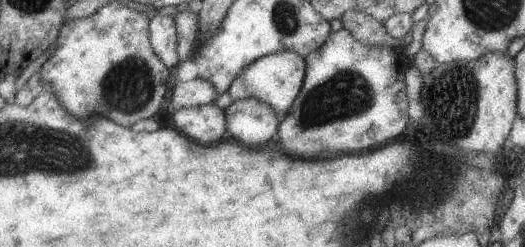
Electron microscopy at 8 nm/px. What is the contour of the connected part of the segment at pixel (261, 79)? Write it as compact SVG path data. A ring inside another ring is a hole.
M282 51L261 56L254 62L247 64L244 70L235 78L228 90L233 101L244 100L244 98L257 98L260 102L272 107L278 117L287 114L292 100L298 94L303 84L307 65L303 56L294 51Z

